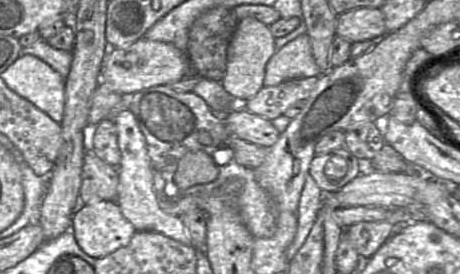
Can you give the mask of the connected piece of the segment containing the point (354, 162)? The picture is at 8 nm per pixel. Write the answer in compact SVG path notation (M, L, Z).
M344 147L326 155L315 155L310 164L308 175L315 180L323 193L334 193L358 177L364 171L365 162L370 161L361 161Z

